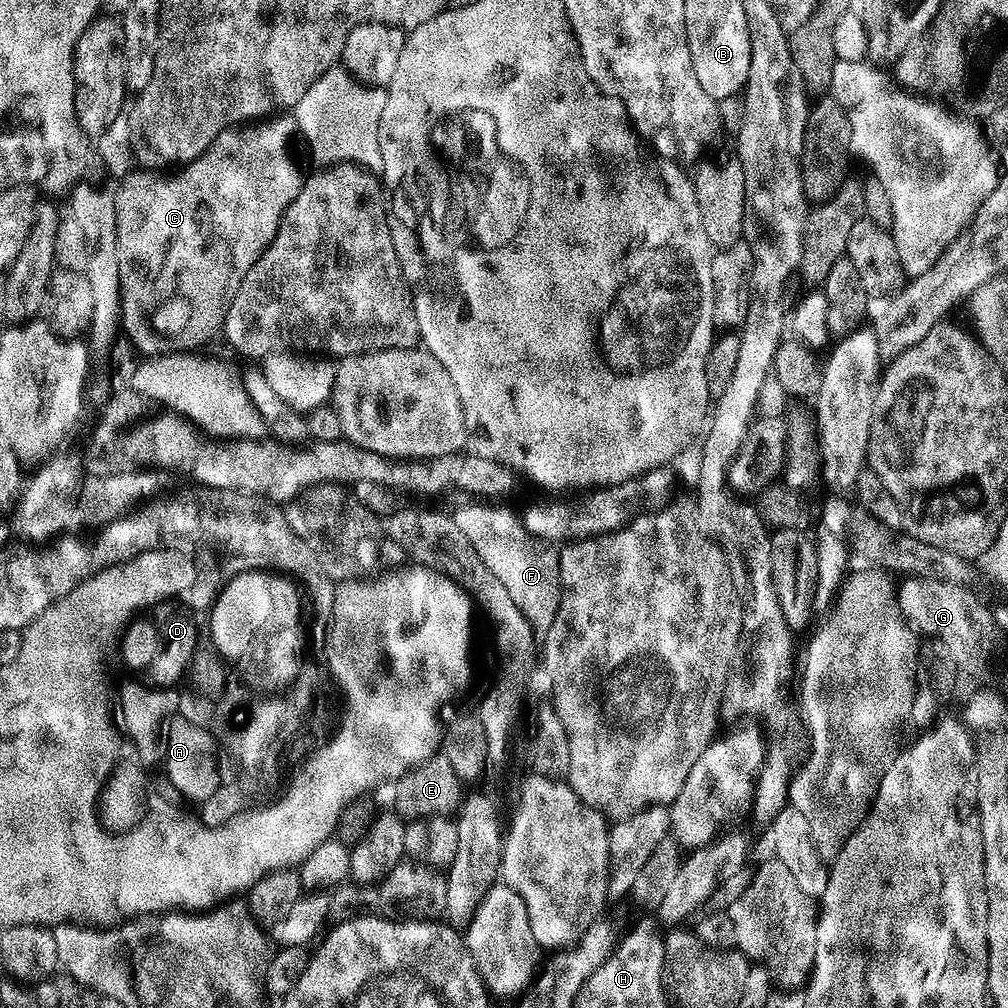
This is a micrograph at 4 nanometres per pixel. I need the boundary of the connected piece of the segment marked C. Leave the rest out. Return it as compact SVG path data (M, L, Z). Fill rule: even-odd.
M276 114L271 118L261 119L251 126L233 126L224 128L214 138L208 149L196 160L187 161L179 170L171 174L157 174L152 170L132 170L119 181L120 189L115 189L116 198L116 230L118 232L118 278L120 279L120 319L122 332L132 339L132 344L145 357L158 356L169 352L200 350L200 347L219 333L224 327L224 315L242 282L246 278L246 270L258 262L262 250L270 246L274 234L280 225L285 210L294 202L302 183L302 175L296 169L292 156L288 153L288 139L297 135L295 119L288 114Z

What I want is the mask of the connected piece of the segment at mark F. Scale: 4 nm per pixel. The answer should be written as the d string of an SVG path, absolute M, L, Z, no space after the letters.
M468 502L465 508L451 513L458 522L458 530L466 534L466 542L478 550L478 558L486 562L486 570L506 586L514 606L518 606L533 633L543 634L554 622L554 614L560 601L560 554L553 545L531 536L516 519L511 520L504 512L487 508L484 502Z

